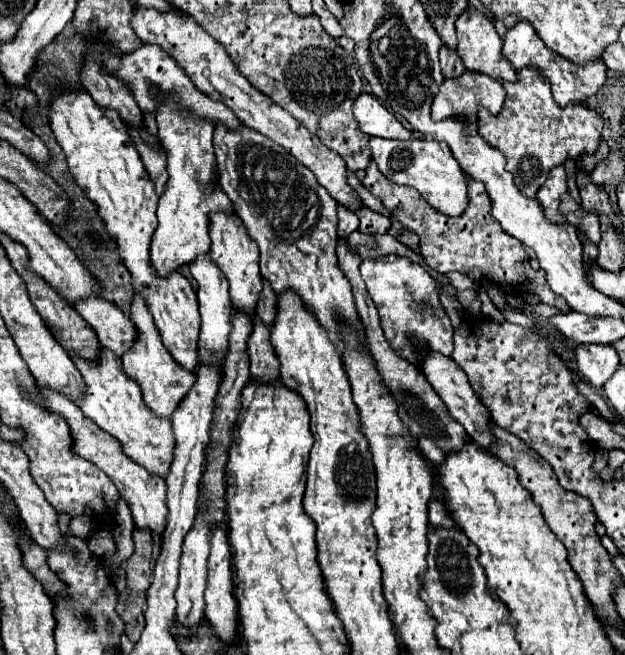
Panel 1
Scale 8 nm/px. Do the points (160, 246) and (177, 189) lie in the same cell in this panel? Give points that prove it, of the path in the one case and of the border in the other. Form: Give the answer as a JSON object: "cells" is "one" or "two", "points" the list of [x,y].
{"cells":"one","points":[[167,227]]}

